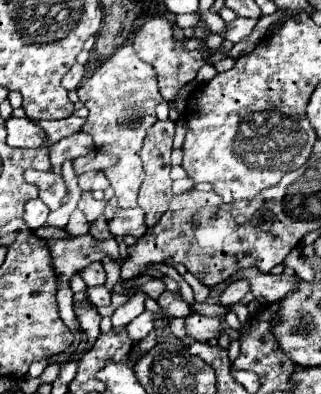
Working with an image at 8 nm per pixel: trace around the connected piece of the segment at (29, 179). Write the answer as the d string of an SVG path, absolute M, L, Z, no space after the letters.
M26 171L24 173L26 183L32 183L38 187L38 197L52 209L56 211L62 197L66 195L66 185L62 175L52 173L52 171Z

